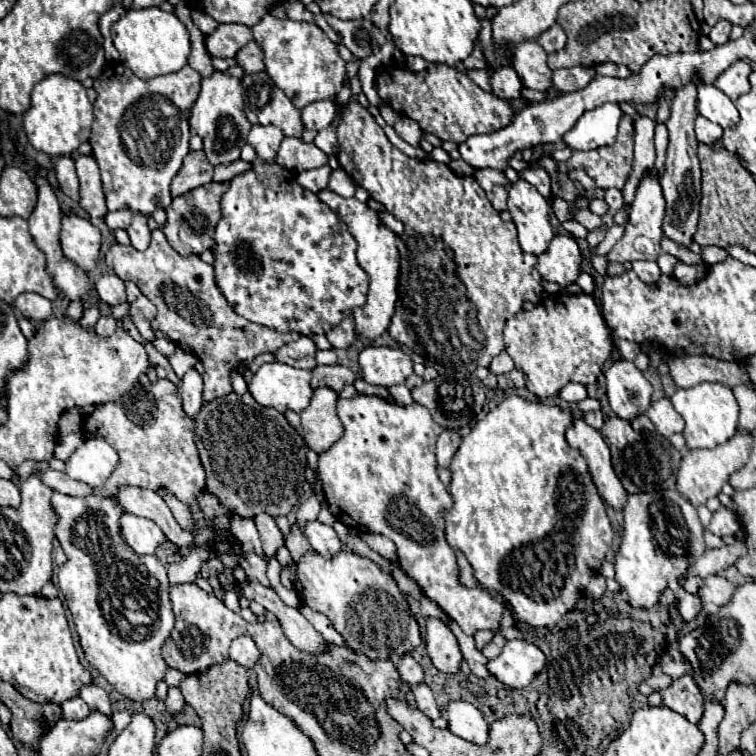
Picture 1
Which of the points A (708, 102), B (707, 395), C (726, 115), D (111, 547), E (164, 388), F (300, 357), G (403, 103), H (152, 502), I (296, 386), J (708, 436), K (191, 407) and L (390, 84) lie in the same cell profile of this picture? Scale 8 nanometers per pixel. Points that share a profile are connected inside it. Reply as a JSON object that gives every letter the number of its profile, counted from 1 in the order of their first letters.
{"A":1,"B":2,"C":1,"D":3,"E":4,"F":5,"G":6,"H":7,"I":8,"J":2,"K":9,"L":6}

